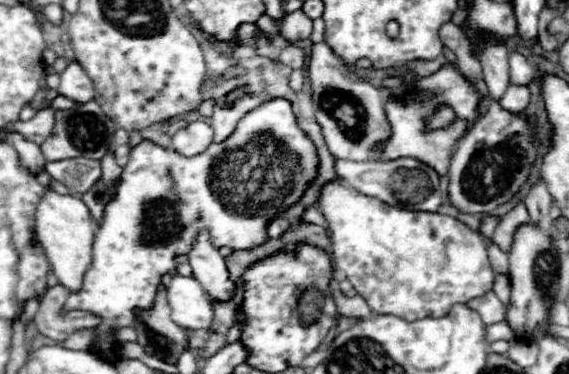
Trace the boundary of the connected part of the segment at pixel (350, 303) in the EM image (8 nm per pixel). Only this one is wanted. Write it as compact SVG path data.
M332 287L332 297L334 297L334 301L338 305L338 313L342 317L362 319L366 315L368 305L366 305L366 301L360 295L356 295L356 297L344 297L336 287Z

